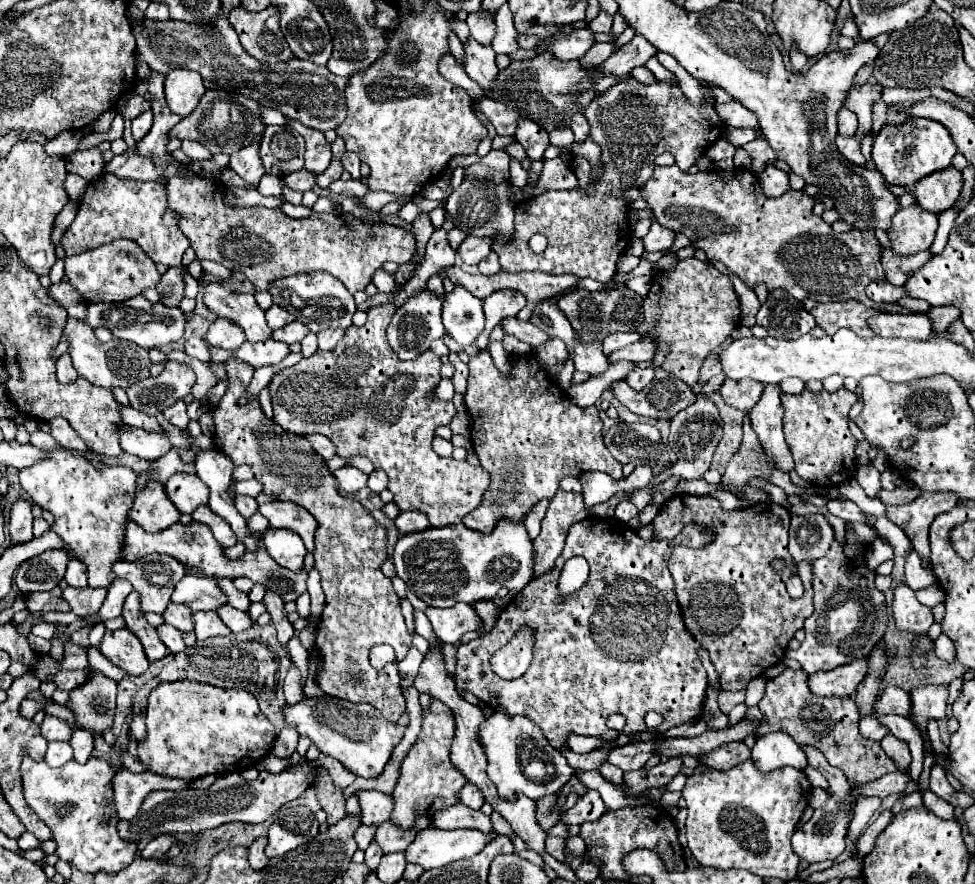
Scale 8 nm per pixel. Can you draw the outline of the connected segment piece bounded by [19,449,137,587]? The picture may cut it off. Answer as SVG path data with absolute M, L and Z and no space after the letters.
M67 449L51 451L49 461L39 461L19 473L23 491L55 517L51 531L57 533L75 559L85 563L91 587L109 587L115 579L113 563L123 559L125 527L129 509L135 501L137 475L129 467L101 465L95 469L89 461Z

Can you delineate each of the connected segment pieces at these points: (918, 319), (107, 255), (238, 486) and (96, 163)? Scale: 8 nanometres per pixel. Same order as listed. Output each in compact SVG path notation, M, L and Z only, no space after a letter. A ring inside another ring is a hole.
M879 313L871 317L869 327L877 337L909 337L909 339L923 339L929 337L931 321L925 317L925 313L917 315L899 315L899 313Z
M121 239L113 245L101 245L97 249L65 257L65 275L71 285L81 293L87 303L117 303L139 295L147 287L155 287L161 275L149 257L145 257L143 249L129 241Z
M257 479L235 483L235 493L237 493L237 495L249 495L249 497L257 497L261 491L263 491L263 485L261 485Z
M97 147L76 151L66 158L67 172L78 174L89 183L101 176L104 166L102 152Z

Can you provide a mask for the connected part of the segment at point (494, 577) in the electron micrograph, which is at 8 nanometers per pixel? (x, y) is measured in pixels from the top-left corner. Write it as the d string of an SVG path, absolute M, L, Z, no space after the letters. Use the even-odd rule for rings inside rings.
M499 521L491 535L477 533L463 523L431 527L399 537L393 551L393 565L405 585L429 607L453 607L459 601L473 605L481 599L493 599L501 587L521 591L531 581L533 541L523 521Z

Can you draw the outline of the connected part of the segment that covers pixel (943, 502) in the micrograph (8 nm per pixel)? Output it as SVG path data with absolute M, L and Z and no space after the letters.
M921 493L913 503L887 507L887 517L899 525L905 535L911 539L917 555L929 559L929 525L939 513L947 513L957 505L953 493Z

